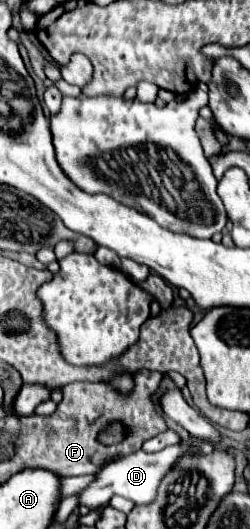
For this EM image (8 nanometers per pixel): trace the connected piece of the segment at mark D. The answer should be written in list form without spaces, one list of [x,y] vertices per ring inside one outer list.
[[[174,445],[174,447],[166,447],[166,449],[160,451],[160,453],[136,451],[134,455],[126,455],[126,457],[114,459],[114,461],[106,463],[106,467],[102,467],[102,469],[94,475],[94,481],[92,481],[84,491],[78,493],[78,501],[80,501],[80,505],[84,505],[84,507],[88,507],[88,509],[100,509],[100,507],[110,505],[110,499],[112,499],[114,495],[128,497],[128,499],[132,499],[136,505],[152,503],[162,475],[170,469],[170,463],[174,463],[174,459],[176,459],[178,455],[182,455],[182,453],[186,453],[186,451],[192,451],[192,449],[184,449],[184,447],[180,447],[180,445]]]

